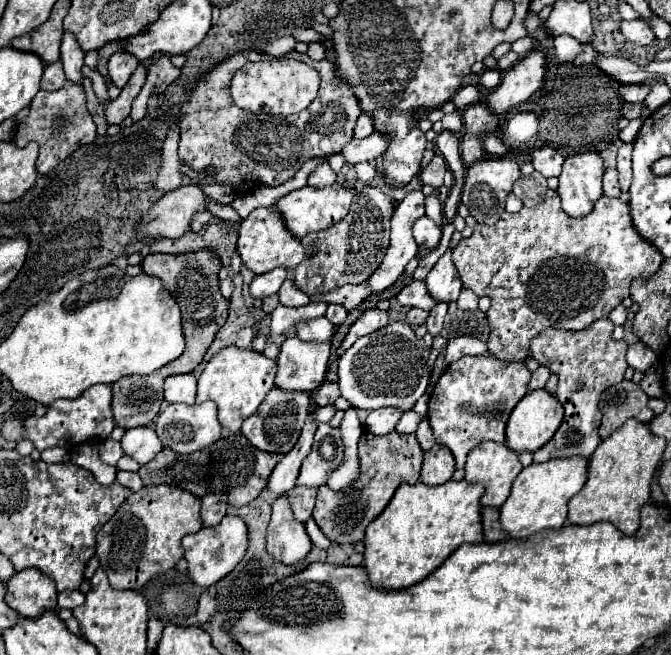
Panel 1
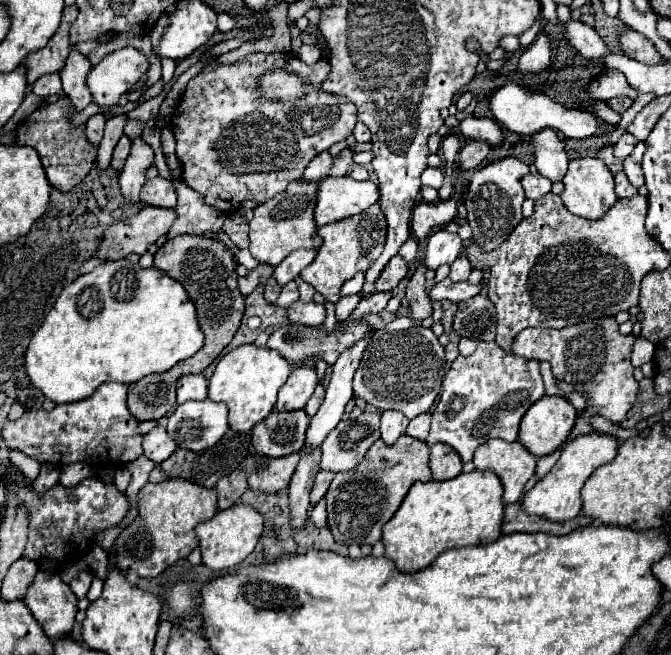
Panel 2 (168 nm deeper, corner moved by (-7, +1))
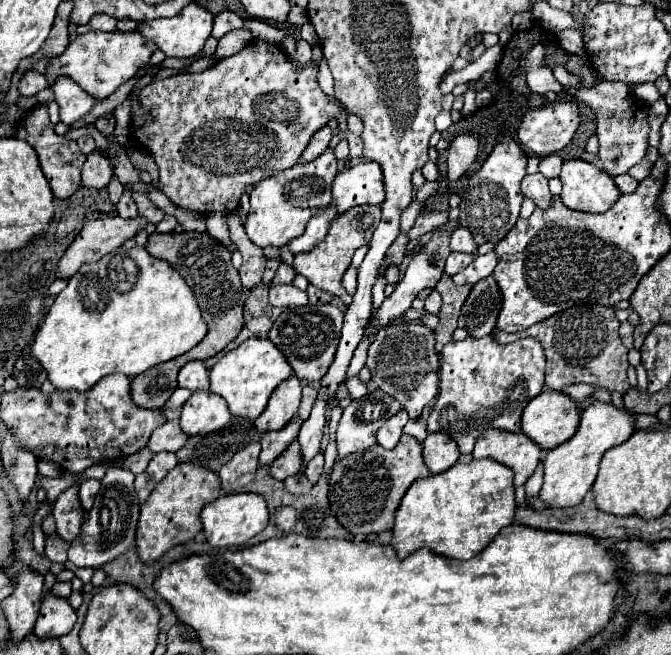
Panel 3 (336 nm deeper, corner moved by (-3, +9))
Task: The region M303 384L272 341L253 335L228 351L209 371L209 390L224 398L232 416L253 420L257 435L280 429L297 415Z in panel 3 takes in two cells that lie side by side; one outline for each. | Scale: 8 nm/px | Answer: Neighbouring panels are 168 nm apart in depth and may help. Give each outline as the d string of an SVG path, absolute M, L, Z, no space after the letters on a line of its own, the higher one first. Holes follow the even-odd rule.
M251 335L212 367L209 371L209 390L224 398L232 416L255 420L264 412L274 389L291 374L290 363L272 341Z
M291 374L288 379L274 389L264 412L253 420L257 435L263 431L282 428L292 417L297 415L303 384L303 380L295 374Z

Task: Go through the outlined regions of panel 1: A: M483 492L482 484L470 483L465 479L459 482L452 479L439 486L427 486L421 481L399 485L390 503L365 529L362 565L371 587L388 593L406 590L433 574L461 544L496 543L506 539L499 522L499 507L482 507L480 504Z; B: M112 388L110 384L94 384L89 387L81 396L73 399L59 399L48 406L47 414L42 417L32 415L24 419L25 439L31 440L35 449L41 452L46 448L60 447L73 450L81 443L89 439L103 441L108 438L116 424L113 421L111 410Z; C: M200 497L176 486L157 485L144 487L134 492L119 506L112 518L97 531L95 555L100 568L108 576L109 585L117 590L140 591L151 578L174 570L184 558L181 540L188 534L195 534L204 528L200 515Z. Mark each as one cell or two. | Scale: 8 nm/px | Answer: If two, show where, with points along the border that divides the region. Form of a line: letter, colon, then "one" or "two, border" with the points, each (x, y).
A: two, border (482, 507), (479, 516), (484, 540)
B: one
C: one

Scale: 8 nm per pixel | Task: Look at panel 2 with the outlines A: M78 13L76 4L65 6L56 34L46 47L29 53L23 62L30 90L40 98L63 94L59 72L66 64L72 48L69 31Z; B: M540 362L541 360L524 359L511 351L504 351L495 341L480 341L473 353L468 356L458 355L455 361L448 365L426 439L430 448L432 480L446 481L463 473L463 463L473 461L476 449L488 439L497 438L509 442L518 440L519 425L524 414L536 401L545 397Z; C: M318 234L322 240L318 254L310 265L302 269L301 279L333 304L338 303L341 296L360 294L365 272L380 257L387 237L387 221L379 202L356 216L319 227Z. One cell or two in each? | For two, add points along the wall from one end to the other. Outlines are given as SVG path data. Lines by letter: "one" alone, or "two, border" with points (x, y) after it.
A: two, border (58, 73), (42, 74), (30, 87)
B: two, border (429, 445), (434, 442), (443, 442), (449, 445), (463, 462)
C: two, border (364, 272), (358, 271), (349, 278), (340, 288), (341, 295)

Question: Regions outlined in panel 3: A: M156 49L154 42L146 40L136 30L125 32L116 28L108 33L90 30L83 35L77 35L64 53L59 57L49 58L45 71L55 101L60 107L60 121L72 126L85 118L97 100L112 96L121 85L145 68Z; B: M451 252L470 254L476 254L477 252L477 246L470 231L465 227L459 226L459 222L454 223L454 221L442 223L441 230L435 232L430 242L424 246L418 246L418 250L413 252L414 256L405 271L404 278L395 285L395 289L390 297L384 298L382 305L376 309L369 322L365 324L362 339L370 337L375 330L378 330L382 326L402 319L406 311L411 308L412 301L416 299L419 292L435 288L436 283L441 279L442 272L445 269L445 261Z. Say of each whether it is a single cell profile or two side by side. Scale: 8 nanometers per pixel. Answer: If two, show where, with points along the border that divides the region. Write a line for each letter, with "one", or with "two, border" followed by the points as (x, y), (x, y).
A: two, border (51, 86), (58, 76), (67, 75), (83, 90), (97, 99)
B: two, border (459, 226), (448, 236), (448, 248), (451, 251)

